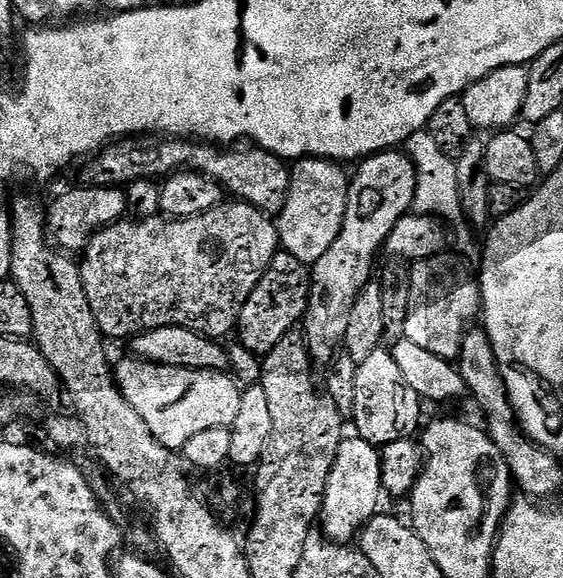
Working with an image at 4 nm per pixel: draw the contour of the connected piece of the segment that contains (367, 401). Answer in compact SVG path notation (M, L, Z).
M382 347L371 351L367 359L360 361L355 375L355 407L351 425L352 428L353 425L357 428L354 429L356 436L362 441L368 445L382 447L395 443L396 440L412 438L423 425L421 408L421 397L415 395L414 389L407 384L407 375L403 375L399 363L395 363L388 348Z

